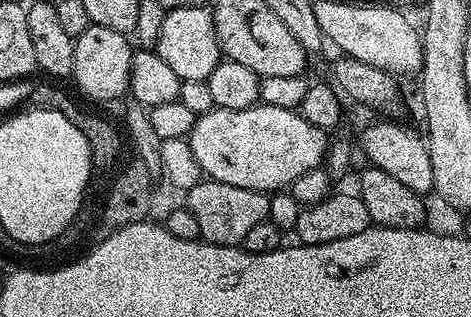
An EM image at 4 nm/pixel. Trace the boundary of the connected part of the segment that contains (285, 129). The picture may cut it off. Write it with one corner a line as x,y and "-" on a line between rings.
260,102
245,110
212,108
196,119
189,143
193,156
199,163
199,171
204,177
229,183
230,186
244,187
245,190
274,194
280,190
290,189
291,184
306,171
311,171
324,163
329,136
324,129
305,122
305,118
299,115
296,109
269,106

